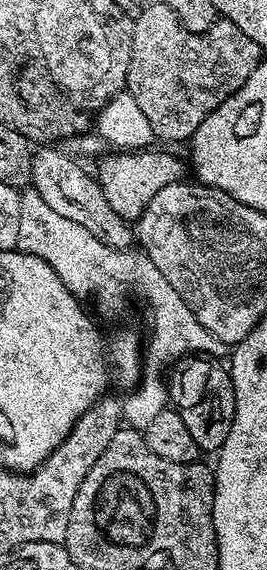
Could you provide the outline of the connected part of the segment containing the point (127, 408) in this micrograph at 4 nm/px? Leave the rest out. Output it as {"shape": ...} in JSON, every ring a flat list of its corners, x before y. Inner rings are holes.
{"shape":[[33,187,20,193,16,248,21,253,29,253,46,262,74,296,87,299,93,293,108,317,118,316,127,307,128,296,135,289,142,300,148,301,148,325,152,328,152,334,148,337,148,346,145,344,142,349,142,376,129,392,133,393,122,401,122,417,131,428,143,431,150,427,150,422,163,409,169,408,168,376,177,361,189,355,203,355,213,359,229,356,229,345,222,343,218,335,210,335,210,331,198,323,186,299,182,299,182,295,178,295,178,291,166,283,166,275,154,267,147,253,140,251,135,257,132,251,112,249,86,227,82,227,81,223,74,223,58,215]]}

